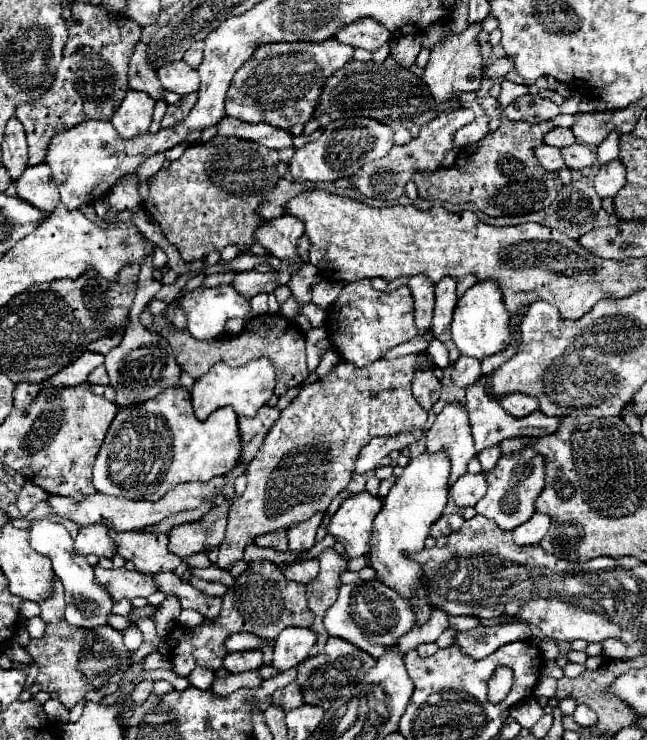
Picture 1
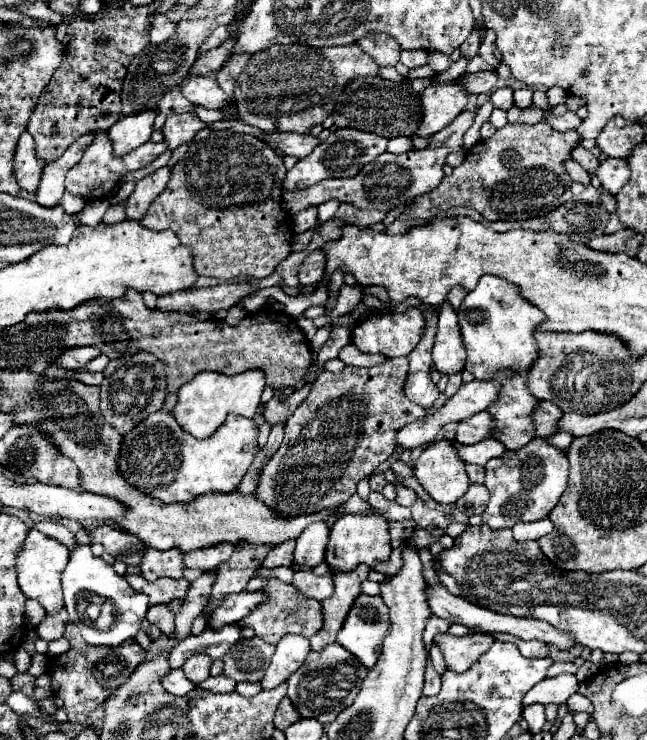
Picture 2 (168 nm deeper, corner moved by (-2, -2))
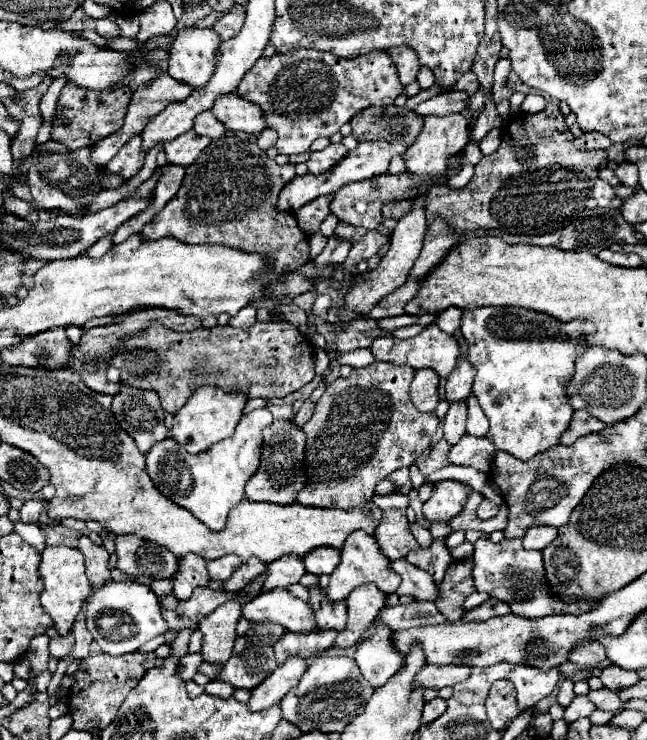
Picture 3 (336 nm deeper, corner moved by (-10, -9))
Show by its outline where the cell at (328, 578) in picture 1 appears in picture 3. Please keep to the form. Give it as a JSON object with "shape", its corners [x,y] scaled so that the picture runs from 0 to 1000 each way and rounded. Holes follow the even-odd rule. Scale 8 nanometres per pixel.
{"shape":[[[566,788],[550,793],[535,815],[538,815],[538,842],[535,847],[522,855],[522,864],[516,874],[535,877],[544,874],[556,866],[563,853],[581,839],[584,826],[594,820],[597,801],[590,801],[578,788]]]}

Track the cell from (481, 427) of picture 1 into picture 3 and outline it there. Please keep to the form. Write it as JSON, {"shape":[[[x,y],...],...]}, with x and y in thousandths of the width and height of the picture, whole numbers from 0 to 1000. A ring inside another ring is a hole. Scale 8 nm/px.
{"shape":[[[717,588],[699,607],[692,623],[699,628],[723,628],[739,636],[757,641],[764,616],[765,603],[754,591],[733,591],[733,588]]]}

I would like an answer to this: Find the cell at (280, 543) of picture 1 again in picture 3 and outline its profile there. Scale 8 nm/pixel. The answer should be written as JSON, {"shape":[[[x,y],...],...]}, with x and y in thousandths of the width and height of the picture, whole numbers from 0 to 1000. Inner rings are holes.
{"shape":[[[439,750],[439,755],[427,755],[414,764],[414,782],[408,788],[408,799],[461,788],[470,774],[473,769],[464,750]]]}

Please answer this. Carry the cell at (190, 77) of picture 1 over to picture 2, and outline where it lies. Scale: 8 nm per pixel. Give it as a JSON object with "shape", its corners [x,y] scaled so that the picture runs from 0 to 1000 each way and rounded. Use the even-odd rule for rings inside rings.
{"shape":[[[297,103],[284,108],[284,114],[278,116],[278,124],[303,143],[315,143],[321,149],[346,149],[362,141],[362,132],[352,132],[331,105]]]}

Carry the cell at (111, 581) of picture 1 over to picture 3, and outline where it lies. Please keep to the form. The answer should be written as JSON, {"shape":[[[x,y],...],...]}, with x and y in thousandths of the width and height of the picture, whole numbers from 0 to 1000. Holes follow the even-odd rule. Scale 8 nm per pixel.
{"shape":[[[303,793],[297,807],[281,812],[275,809],[269,801],[263,804],[253,804],[247,807],[247,820],[250,823],[266,823],[272,826],[275,831],[281,834],[291,834],[291,836],[312,836],[318,834],[321,828],[328,828],[337,818],[343,818],[346,812],[359,809],[359,807],[368,807],[362,801],[349,801],[349,799],[331,799],[331,796],[321,796],[321,793]]]}

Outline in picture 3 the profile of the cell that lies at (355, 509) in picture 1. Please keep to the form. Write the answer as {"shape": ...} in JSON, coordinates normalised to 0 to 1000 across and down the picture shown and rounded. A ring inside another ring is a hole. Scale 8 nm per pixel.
{"shape":[[[547,718],[544,723],[538,723],[538,728],[532,731],[532,736],[526,742],[526,764],[510,777],[510,788],[504,793],[504,807],[507,807],[507,812],[535,809],[544,796],[550,796],[553,791],[563,791],[563,788],[581,788],[594,801],[609,801],[615,796],[618,785],[621,785],[618,777],[603,769],[603,755],[590,747],[581,723],[569,723],[563,718]]]}

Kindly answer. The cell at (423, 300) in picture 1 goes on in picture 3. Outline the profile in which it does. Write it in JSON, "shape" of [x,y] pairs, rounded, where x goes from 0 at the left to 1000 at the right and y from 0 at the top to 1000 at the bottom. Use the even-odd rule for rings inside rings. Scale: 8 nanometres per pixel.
{"shape":[[[649,499],[640,507],[634,520],[634,539],[649,555],[671,555],[680,536],[677,536],[677,515],[680,509],[668,499]]]}

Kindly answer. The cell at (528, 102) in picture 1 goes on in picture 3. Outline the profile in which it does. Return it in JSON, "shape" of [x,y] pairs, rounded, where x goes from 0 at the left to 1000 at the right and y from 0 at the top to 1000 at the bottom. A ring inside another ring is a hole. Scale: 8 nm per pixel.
{"shape":[[[921,177],[900,180],[896,185],[887,188],[887,199],[896,199],[896,201],[940,201],[943,196],[946,196],[946,191]]]}

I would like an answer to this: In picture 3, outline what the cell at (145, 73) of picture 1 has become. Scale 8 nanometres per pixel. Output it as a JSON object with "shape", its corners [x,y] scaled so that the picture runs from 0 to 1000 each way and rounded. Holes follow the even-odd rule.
{"shape":[[[312,150],[309,155],[303,155],[297,174],[300,174],[306,182],[318,182],[318,185],[328,185],[328,188],[343,185],[346,177],[349,177],[349,172],[346,172],[325,150]]]}

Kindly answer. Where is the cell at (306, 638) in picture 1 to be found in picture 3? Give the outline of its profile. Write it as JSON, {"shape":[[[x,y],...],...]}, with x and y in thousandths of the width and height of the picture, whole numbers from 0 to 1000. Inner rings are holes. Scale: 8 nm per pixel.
{"shape":[[[445,888],[442,896],[430,899],[427,907],[420,912],[414,912],[414,918],[408,923],[402,923],[402,928],[389,931],[383,955],[389,961],[402,961],[402,958],[433,950],[433,945],[464,920],[464,915],[470,912],[473,904],[476,904],[476,891]]]}

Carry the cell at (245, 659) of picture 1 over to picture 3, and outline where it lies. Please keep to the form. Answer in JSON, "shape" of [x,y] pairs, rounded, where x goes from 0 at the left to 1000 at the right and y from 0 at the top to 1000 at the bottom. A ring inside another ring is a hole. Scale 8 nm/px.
{"shape":[[[368,861],[352,896],[346,899],[337,918],[355,923],[365,931],[399,928],[430,901],[420,874],[402,874]]]}

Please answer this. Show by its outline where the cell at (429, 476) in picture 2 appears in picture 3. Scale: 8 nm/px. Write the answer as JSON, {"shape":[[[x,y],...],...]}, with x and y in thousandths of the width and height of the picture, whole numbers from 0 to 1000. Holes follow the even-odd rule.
{"shape":[[[677,650],[668,658],[665,674],[655,680],[655,699],[662,704],[692,704],[705,693],[714,691],[714,685],[723,677],[726,658],[720,653],[708,650]]]}

